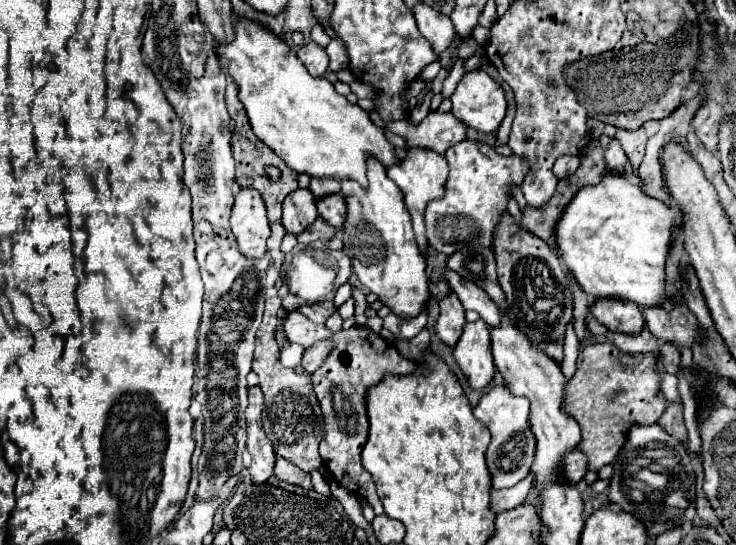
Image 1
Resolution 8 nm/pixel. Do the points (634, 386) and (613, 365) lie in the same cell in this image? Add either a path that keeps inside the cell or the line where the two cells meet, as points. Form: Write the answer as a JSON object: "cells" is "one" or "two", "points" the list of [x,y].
{"cells":"one","points":[[622,378]]}

